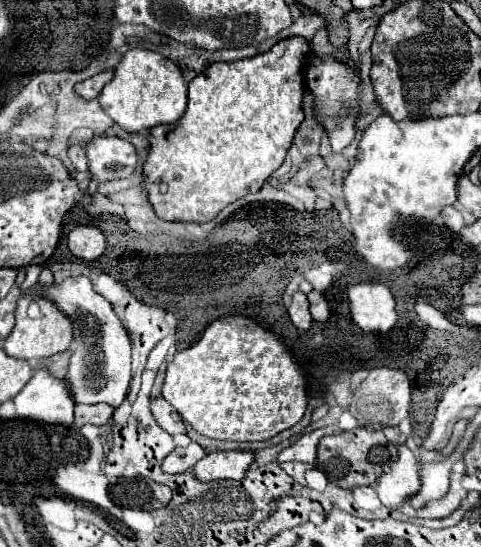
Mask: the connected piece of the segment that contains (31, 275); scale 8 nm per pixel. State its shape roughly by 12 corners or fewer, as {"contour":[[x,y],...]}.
{"contour":[[38,265],[26,267],[22,291],[34,287],[40,277]]}

